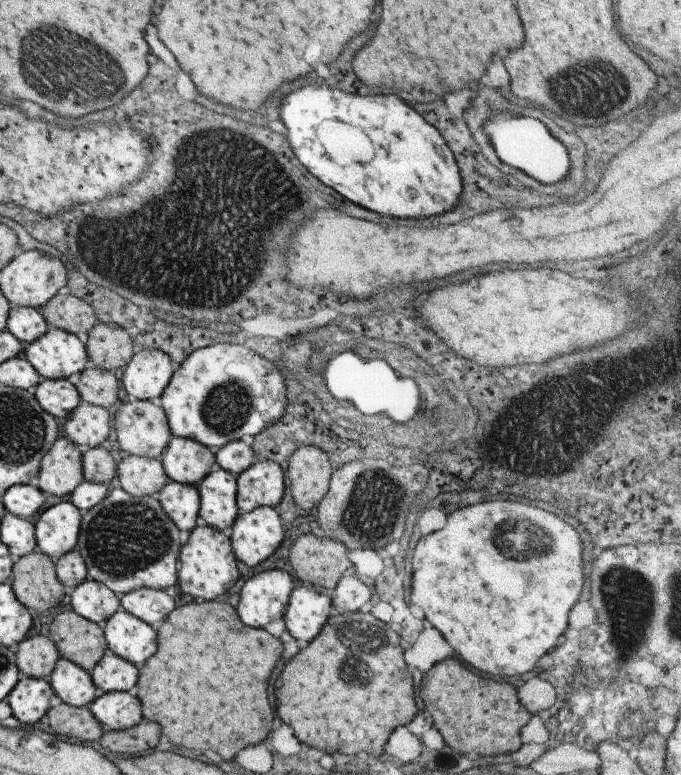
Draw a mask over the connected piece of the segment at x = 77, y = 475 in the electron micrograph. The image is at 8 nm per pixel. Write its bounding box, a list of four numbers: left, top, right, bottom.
[34,437,83,496]

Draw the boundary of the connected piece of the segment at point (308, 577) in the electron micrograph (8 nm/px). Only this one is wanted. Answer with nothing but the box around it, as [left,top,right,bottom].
[288,530,352,588]

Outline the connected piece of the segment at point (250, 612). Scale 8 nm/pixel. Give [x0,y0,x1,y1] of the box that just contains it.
[236,570,294,628]

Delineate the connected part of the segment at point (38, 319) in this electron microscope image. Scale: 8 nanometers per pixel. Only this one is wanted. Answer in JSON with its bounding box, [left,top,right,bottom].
[6,305,49,343]

